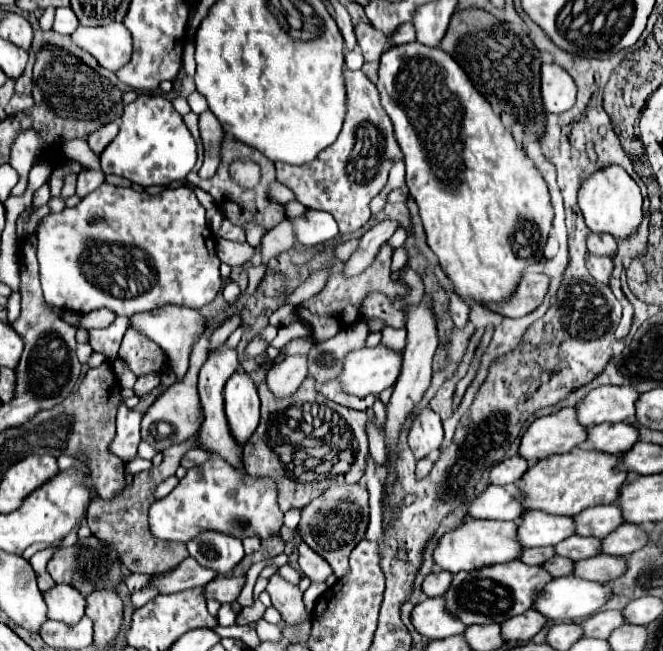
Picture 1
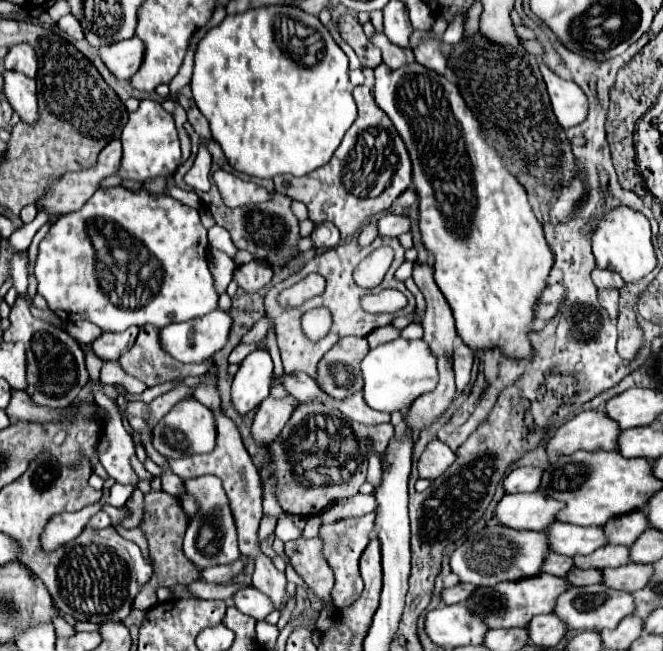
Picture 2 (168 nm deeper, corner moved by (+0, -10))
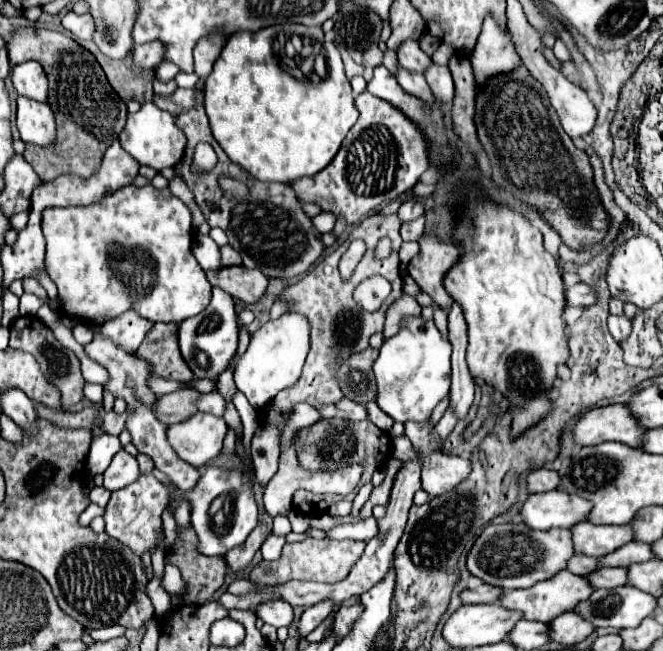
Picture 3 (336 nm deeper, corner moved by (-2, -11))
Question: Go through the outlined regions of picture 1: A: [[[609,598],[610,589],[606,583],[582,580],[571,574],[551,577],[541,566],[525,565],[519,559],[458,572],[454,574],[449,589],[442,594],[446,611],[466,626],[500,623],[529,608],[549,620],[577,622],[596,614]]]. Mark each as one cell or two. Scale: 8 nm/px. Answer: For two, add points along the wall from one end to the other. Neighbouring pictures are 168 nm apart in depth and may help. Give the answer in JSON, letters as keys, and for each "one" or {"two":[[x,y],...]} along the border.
{"A":{"two":[[552,577],[534,598],[532,607]]}}

